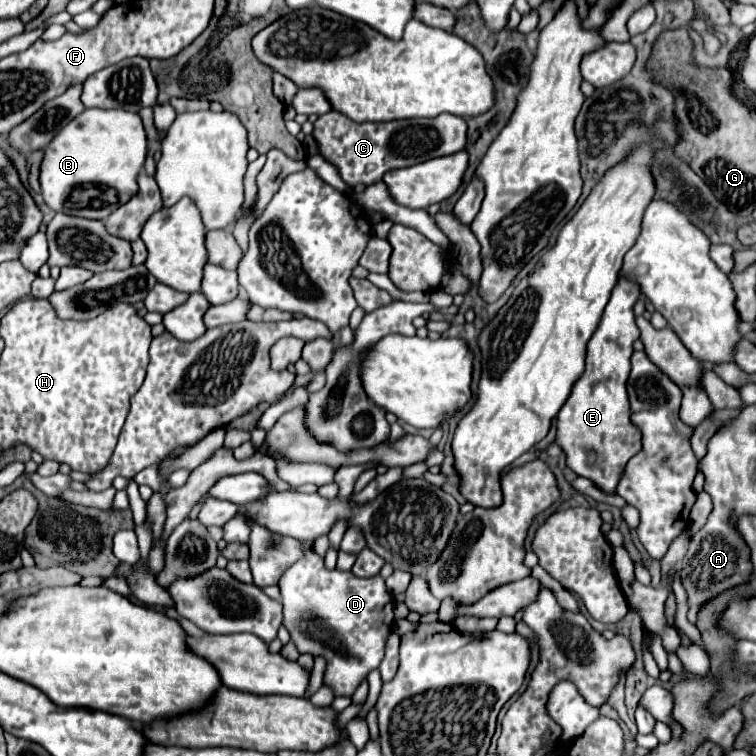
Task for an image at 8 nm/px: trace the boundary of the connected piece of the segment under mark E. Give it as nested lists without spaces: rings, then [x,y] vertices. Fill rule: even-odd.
[[[619,277],[601,323],[587,343],[585,371],[575,381],[569,399],[557,415],[557,443],[567,455],[567,465],[607,493],[615,491],[625,463],[641,451],[641,433],[629,419],[631,413],[625,389],[631,371],[629,357],[633,353],[633,341],[639,339],[633,313],[633,305],[639,295],[641,291],[637,283],[627,277]]]

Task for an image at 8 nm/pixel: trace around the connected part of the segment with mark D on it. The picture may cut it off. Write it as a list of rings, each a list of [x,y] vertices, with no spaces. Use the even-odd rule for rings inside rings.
[[[305,551],[305,559],[297,561],[279,579],[281,603],[283,603],[283,625],[289,629],[291,639],[297,643],[299,653],[323,655],[327,659],[325,683],[333,687],[335,695],[353,695],[357,685],[367,677],[369,671],[377,669],[383,661],[385,639],[393,625],[393,597],[385,593],[385,581],[377,577],[361,579],[351,571],[327,571],[323,559],[315,551]]]

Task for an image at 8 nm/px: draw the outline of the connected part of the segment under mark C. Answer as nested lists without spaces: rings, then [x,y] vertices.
[[[329,111],[315,121],[313,137],[319,143],[321,155],[339,167],[341,177],[345,179],[347,185],[355,187],[357,183],[373,185],[381,181],[387,171],[411,167],[411,165],[417,165],[417,163],[423,163],[435,157],[453,155],[461,151],[467,143],[467,123],[465,119],[457,115],[439,115],[437,119],[403,119],[397,123],[353,123],[349,117],[341,115],[341,111]]]

